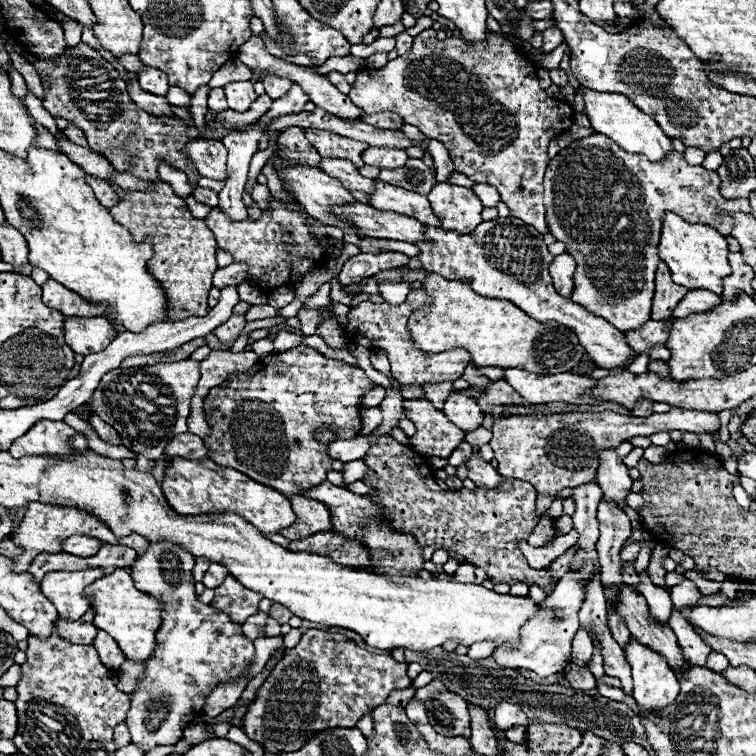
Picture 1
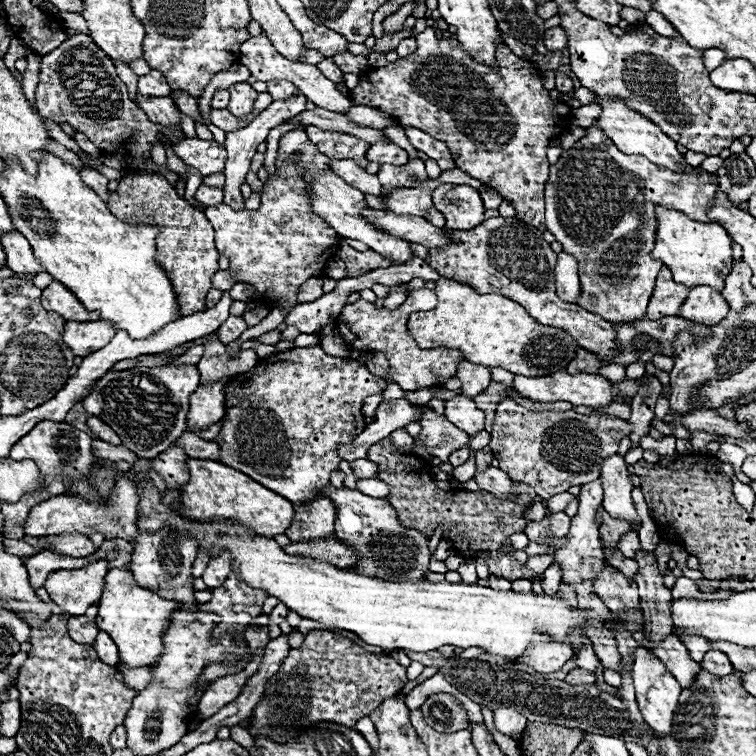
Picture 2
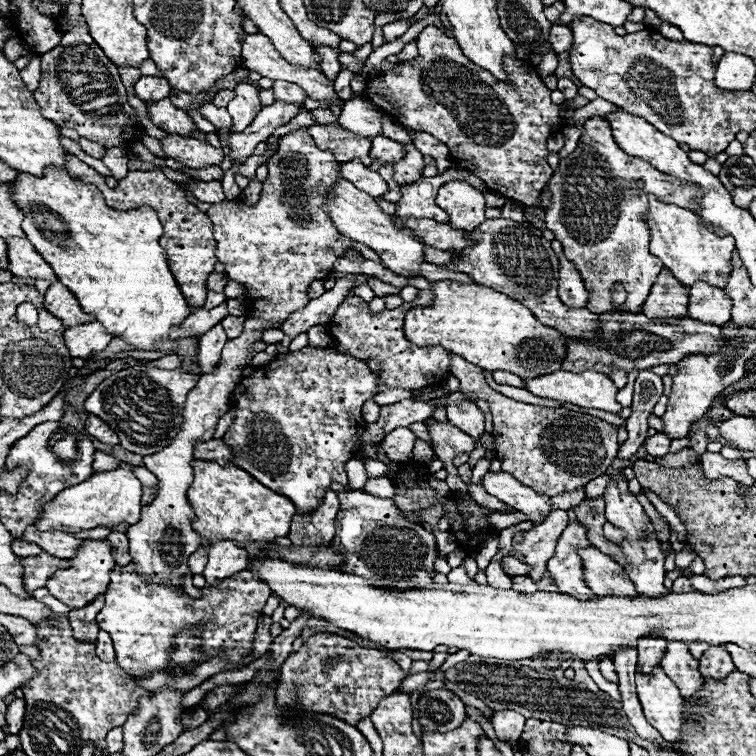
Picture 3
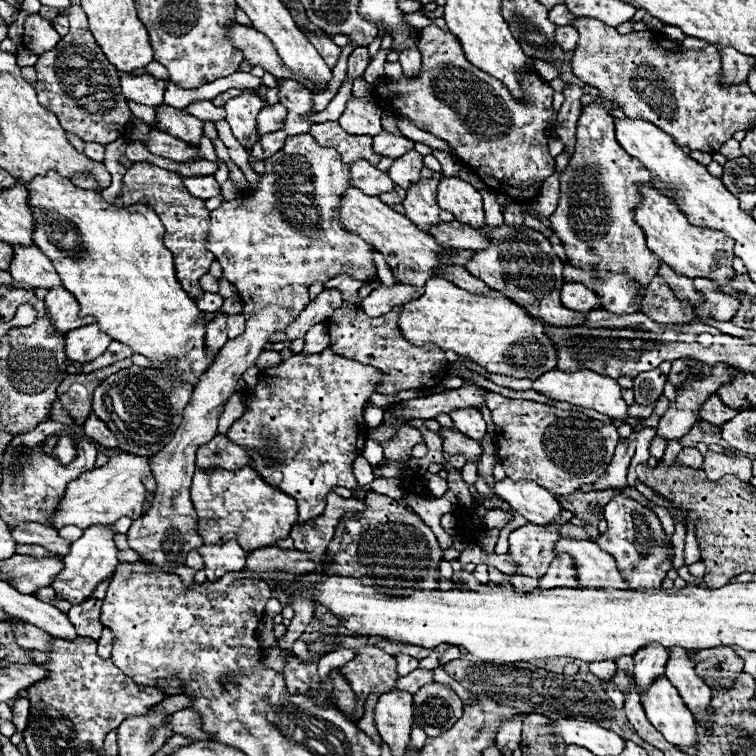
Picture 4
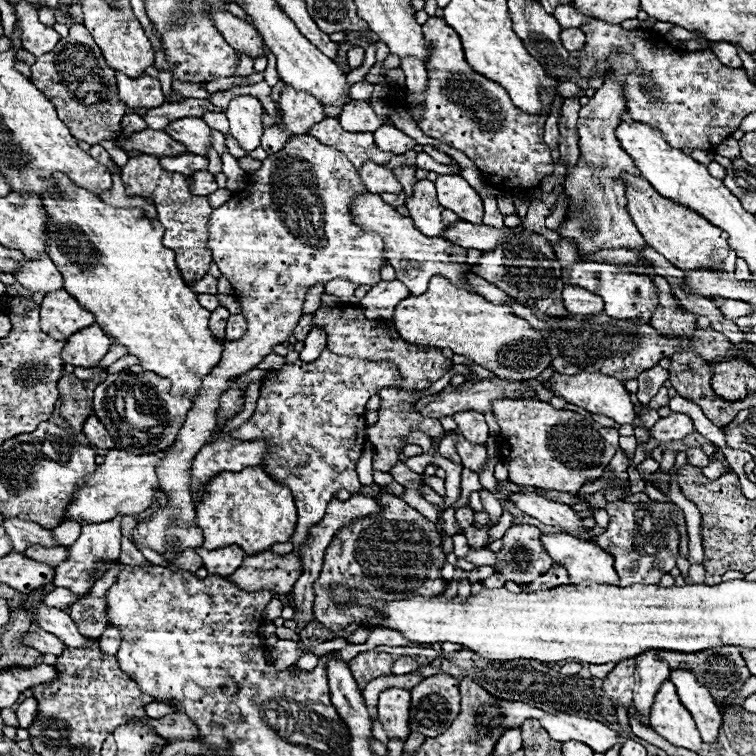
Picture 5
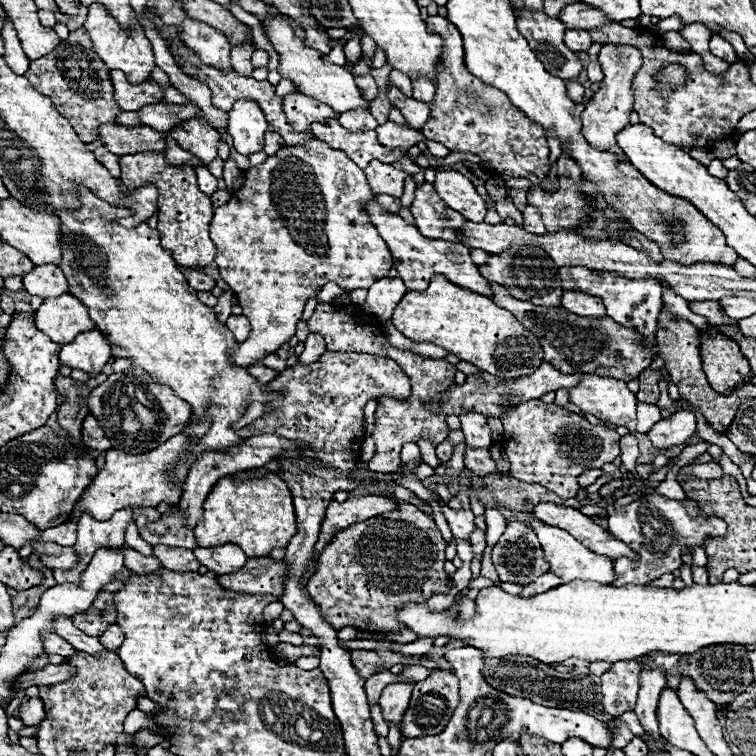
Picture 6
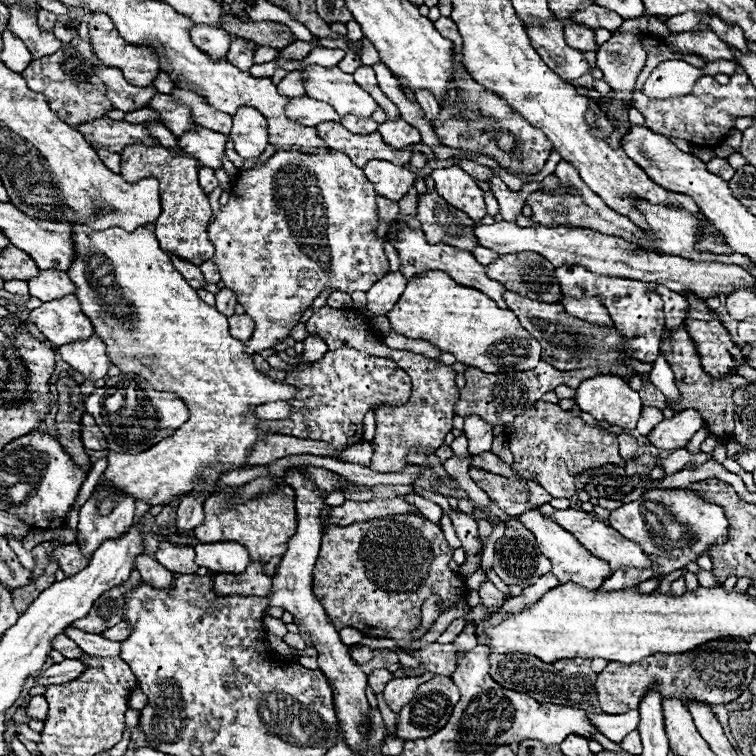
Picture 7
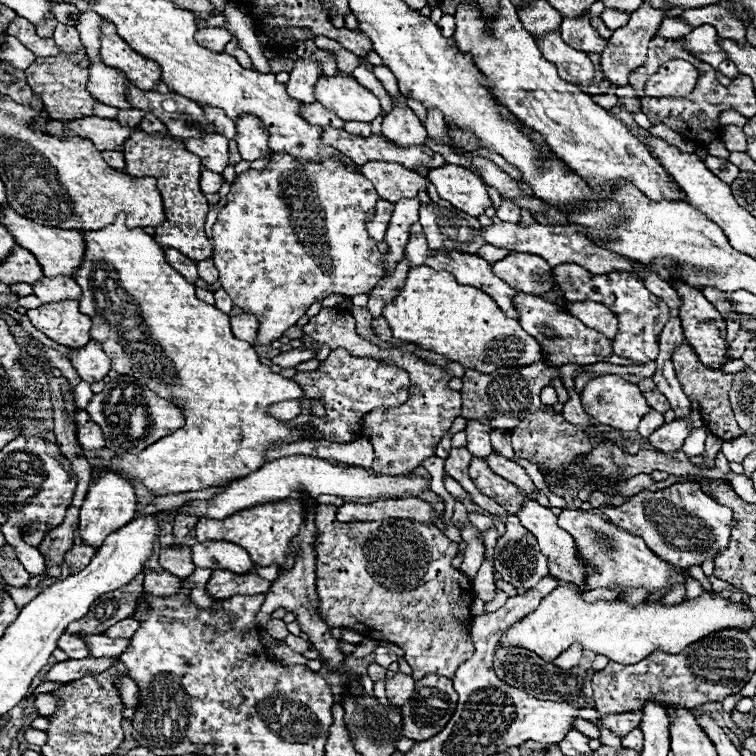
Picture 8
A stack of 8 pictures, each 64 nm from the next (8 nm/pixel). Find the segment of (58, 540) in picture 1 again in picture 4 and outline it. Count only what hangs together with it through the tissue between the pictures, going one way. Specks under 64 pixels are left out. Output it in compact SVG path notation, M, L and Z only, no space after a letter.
M134 454L112 456L106 466L90 470L88 474L84 474L84 478L72 482L66 488L62 502L58 502L52 522L48 526L56 530L64 526L78 526L86 530L94 524L114 524L122 516L128 516L132 520L140 518L144 512L144 494L146 494L142 478L148 474L150 474L148 458Z

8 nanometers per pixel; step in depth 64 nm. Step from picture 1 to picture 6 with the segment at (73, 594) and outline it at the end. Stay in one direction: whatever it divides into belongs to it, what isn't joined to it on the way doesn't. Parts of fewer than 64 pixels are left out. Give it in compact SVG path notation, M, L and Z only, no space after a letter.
M118 510L110 520L98 522L88 514L80 516L78 520L78 542L76 542L76 568L72 570L54 570L54 578L58 584L72 582L78 584L82 572L86 570L88 562L100 548L120 550L124 546L124 530L132 520L132 510Z

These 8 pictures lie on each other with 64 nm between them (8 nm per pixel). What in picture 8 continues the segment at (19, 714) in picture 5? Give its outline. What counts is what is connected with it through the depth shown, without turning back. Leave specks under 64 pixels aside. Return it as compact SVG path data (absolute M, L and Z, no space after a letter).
M38 694L34 698L34 708L38 716L50 716L56 710L56 698L52 698L52 694Z

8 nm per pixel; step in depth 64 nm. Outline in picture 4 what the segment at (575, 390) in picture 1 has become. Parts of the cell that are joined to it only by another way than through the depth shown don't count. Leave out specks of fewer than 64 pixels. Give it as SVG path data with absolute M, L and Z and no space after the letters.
M550 370L546 374L542 374L540 378L534 380L534 386L532 386L534 392L538 394L544 394L552 400L560 400L560 402L570 402L574 406L582 406L582 408L588 408L588 410L596 410L596 412L602 412L610 418L628 418L626 410L626 402L620 398L620 392L622 388L616 384L614 378L608 378L608 376L602 376L598 372L592 372L592 370L580 370L580 372L562 372L562 370Z

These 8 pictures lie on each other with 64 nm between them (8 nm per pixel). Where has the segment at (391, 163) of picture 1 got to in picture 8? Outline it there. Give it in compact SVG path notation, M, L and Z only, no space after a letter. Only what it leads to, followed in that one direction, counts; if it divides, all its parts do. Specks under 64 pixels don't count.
M402 96L400 102L404 106L396 106L390 114L384 116L382 122L382 136L396 144L396 146L412 146L412 144L424 144L426 140L426 128L422 122L416 118L416 114L406 106L406 98Z

